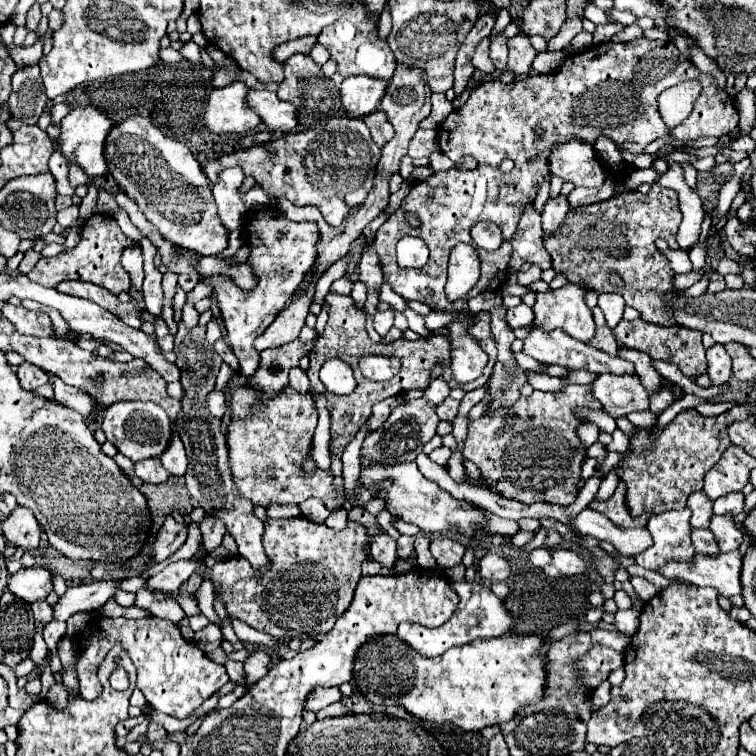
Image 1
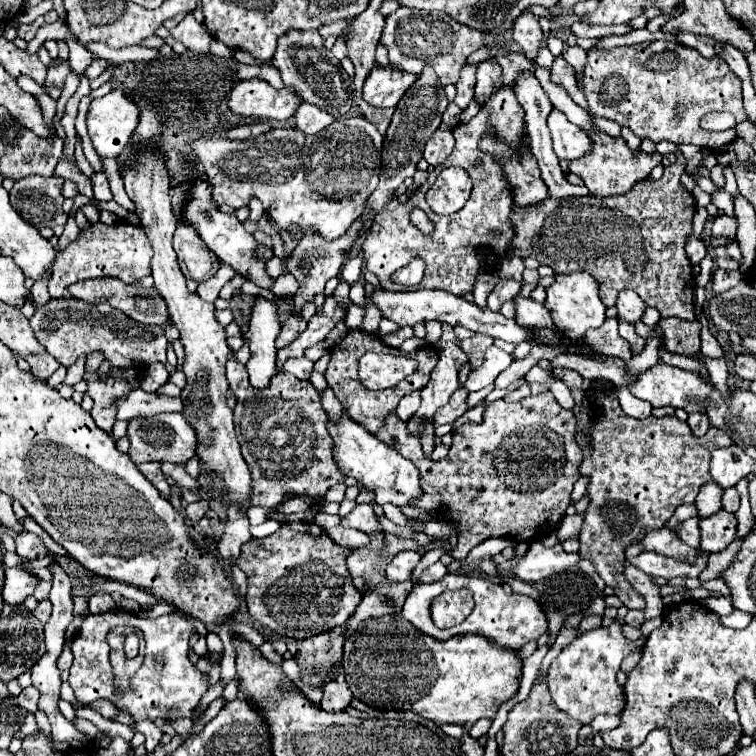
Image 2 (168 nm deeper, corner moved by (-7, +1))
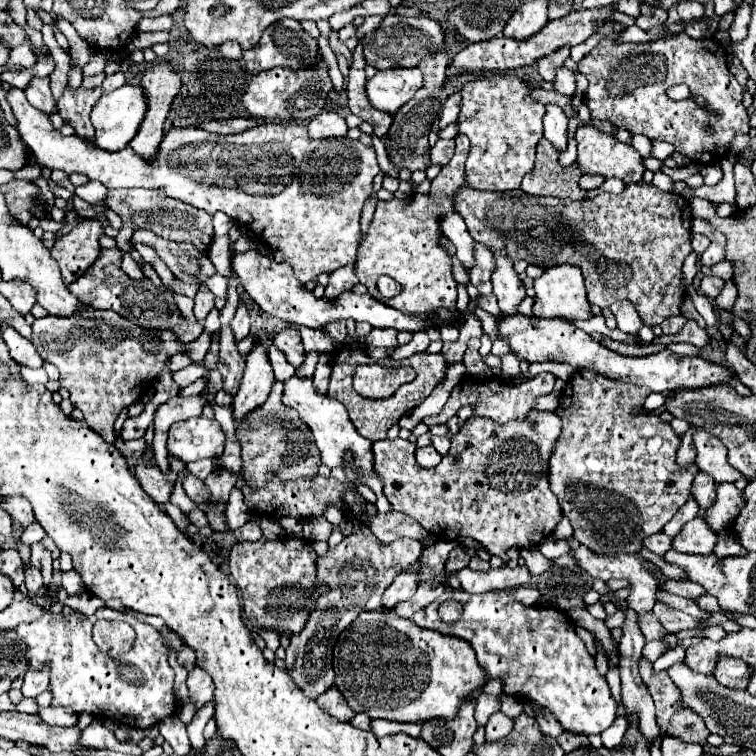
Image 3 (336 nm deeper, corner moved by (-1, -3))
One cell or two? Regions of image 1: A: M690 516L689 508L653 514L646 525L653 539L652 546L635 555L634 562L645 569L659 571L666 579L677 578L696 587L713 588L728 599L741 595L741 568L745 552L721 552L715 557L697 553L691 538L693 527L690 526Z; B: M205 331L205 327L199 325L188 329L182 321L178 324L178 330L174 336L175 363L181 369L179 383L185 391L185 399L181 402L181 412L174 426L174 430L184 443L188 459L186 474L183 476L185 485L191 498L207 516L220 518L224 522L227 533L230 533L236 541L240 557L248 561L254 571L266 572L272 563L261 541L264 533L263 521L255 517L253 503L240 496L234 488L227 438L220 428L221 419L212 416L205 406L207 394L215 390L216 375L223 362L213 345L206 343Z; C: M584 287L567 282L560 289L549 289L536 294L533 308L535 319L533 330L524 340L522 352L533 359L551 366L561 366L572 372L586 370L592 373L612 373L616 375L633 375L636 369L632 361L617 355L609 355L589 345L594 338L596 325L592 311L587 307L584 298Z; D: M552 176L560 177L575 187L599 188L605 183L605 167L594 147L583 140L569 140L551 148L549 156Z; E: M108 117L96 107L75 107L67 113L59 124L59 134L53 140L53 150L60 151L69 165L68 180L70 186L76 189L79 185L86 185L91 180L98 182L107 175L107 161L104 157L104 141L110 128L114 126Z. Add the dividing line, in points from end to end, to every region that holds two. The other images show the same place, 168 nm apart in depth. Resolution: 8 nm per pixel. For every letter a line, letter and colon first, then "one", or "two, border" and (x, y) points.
A: two, border (696, 552), (690, 563), (671, 560), (658, 570)
B: one
C: two, border (534, 325), (536, 324), (544, 331), (559, 328), (574, 338), (588, 343)
D: one
E: two, border (69, 166), (72, 164), (76, 165), (90, 180)

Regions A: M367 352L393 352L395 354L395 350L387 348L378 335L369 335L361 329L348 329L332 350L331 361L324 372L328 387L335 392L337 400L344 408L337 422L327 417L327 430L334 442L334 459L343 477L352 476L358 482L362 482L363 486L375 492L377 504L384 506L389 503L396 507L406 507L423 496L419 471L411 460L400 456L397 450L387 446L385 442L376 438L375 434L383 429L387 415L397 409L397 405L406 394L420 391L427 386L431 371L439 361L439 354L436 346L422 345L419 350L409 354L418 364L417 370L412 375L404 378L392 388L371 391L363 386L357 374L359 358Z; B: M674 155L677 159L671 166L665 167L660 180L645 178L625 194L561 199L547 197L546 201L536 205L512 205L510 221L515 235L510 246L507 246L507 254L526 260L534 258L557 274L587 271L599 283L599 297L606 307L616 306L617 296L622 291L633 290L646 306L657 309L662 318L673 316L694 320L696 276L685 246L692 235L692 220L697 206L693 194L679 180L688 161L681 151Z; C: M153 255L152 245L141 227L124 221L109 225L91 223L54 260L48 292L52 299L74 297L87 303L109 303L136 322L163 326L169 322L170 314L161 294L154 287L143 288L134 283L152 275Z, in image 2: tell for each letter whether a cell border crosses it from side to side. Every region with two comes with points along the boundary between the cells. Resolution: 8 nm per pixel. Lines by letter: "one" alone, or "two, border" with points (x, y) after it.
A: two, border (344, 411), (369, 431), (375, 433)
B: one
C: two, border (133, 283), (126, 283), (111, 276), (87, 278), (75, 281), (67, 289), (70, 296)

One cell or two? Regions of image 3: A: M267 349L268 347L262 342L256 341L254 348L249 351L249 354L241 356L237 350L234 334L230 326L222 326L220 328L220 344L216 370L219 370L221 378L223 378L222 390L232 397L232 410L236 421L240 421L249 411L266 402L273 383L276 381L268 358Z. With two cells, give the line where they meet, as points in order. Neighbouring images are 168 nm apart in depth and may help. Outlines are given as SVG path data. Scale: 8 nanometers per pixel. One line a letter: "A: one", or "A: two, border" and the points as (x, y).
A: two, border (244, 356), (245, 367), (233, 397)

